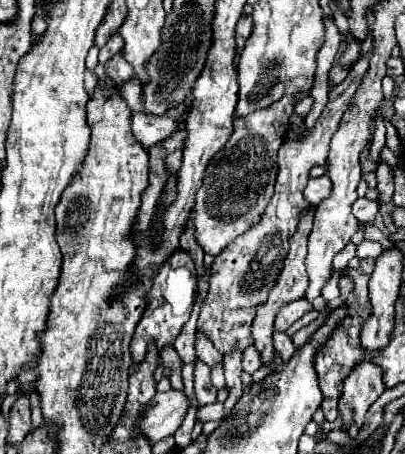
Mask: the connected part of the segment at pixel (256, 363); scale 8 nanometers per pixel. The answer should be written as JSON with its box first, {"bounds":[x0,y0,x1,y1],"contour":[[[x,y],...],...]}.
{"bounds":[242,346,262,374],"contour":[[[254,346],[246,348],[246,350],[244,350],[244,356],[242,356],[242,368],[244,368],[244,372],[254,374],[260,366],[262,366],[262,360],[260,360],[260,356],[258,356],[258,350],[256,350]]]}

